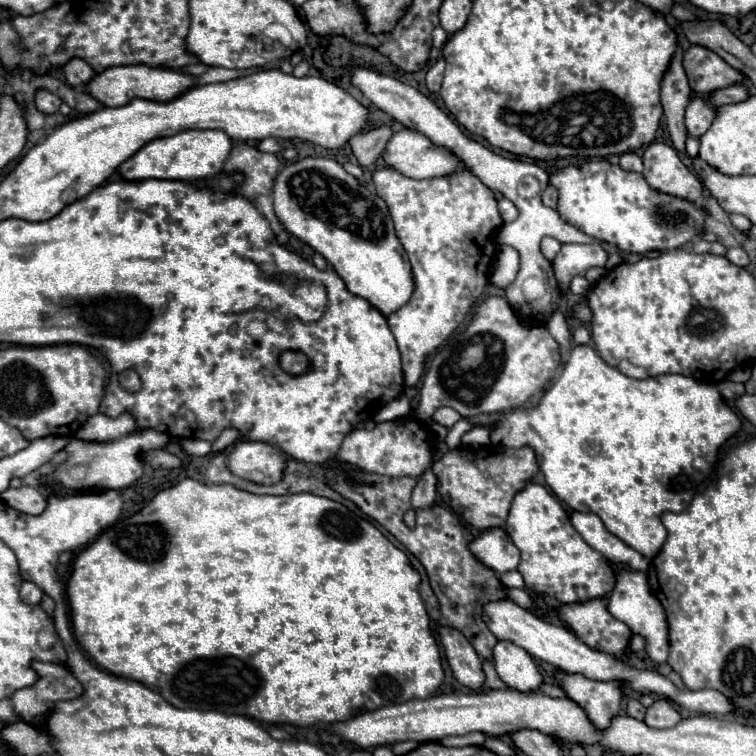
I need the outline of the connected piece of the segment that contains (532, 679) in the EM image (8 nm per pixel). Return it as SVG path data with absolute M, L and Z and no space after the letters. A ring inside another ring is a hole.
M500 640L494 648L494 666L502 682L518 692L538 692L542 674L532 656L512 642Z

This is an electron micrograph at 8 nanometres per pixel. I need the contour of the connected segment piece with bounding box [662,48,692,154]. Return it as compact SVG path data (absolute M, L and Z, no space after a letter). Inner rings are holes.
M682 48L676 50L676 56L662 80L662 108L666 116L666 126L674 148L686 154L686 126L684 126L684 110L692 98L692 90L688 86L686 72L682 68Z

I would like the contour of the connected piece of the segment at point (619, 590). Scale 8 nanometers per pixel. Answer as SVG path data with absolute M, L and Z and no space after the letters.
M618 572L618 580L616 580L616 586L610 594L610 600L608 600L608 612L622 620L624 624L628 624L628 628L642 636L646 640L646 654L654 660L654 662L666 662L668 660L668 654L670 654L670 644L668 644L668 622L666 622L666 616L664 616L664 608L662 604L656 600L656 596L650 594L648 590L648 596L642 596L640 600L640 580L644 578L646 574L642 572Z

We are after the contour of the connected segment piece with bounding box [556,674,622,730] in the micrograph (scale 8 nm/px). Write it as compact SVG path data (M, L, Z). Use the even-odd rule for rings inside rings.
M556 674L556 680L566 694L584 708L586 716L598 730L606 730L610 726L612 718L620 710L620 682L596 682L582 674Z

